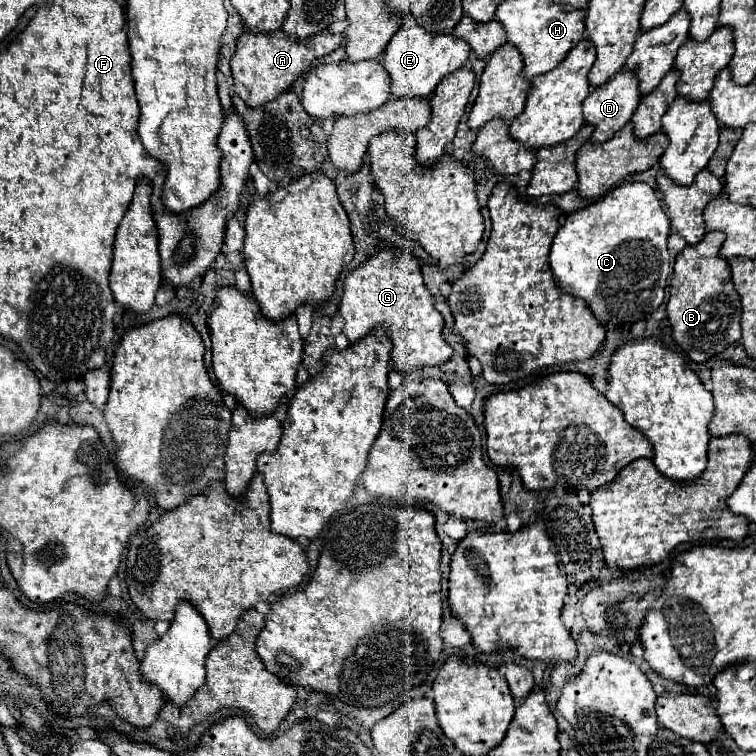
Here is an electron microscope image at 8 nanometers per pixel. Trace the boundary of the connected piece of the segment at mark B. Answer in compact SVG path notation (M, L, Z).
M707 231L705 239L699 245L685 245L683 251L679 251L675 261L675 271L671 279L671 291L667 301L667 317L671 321L673 339L675 343L699 365L703 365L707 359L719 355L727 345L737 343L741 339L741 299L739 293L733 287L729 261L719 257L719 249L723 245L725 235L721 231Z

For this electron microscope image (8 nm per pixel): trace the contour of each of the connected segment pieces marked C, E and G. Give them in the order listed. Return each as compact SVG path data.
M625 181L611 189L603 199L567 215L551 243L551 269L559 287L569 295L585 299L601 325L607 329L631 327L639 319L651 315L665 299L665 285L671 273L667 237L669 217L665 215L655 189L641 181Z
M407 21L391 37L381 57L387 73L391 75L391 91L395 97L407 97L407 95L429 97L443 77L447 77L449 73L453 73L455 69L467 63L469 51L471 47L463 39L443 33L431 33L425 31L421 25Z
M383 245L379 253L351 271L343 281L339 313L345 317L343 333L351 343L365 337L375 325L389 325L389 339L393 341L391 357L401 373L425 365L441 365L453 353L453 347L443 339L445 319L435 309L433 295L423 283L421 263L407 250L396 254Z

